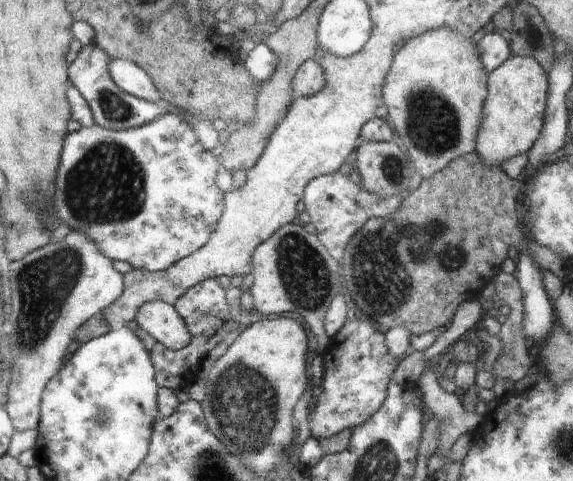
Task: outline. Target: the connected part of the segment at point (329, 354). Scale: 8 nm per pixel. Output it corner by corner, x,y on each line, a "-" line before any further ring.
351,315
329,340
327,348
320,354
324,362
324,380
320,386
322,392
307,417
311,437
316,440
360,426
376,414
386,400
388,383
400,362
388,352
384,332
374,328
370,318
362,320

